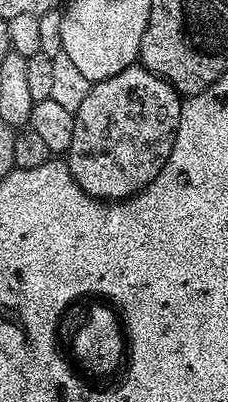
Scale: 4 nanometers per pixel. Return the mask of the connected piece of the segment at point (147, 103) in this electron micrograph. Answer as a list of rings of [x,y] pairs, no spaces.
[[[126,66],[117,76],[92,85],[81,108],[73,111],[73,144],[69,144],[65,165],[73,180],[90,198],[127,200],[138,196],[159,175],[173,148],[179,117],[183,111],[181,96],[162,81],[158,74],[150,74],[142,66]]]

